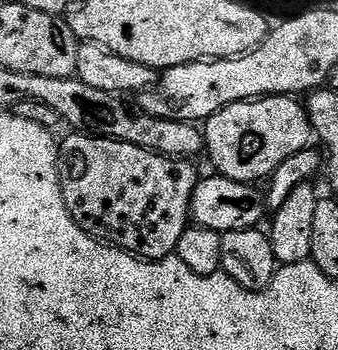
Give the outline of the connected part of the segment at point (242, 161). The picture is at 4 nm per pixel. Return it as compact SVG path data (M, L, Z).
M264 96L257 100L238 100L236 104L226 104L220 112L213 114L205 122L205 152L211 155L211 164L218 175L236 180L242 184L254 185L255 180L266 181L293 154L304 151L313 140L311 118L306 107L298 104L298 99L289 96Z

